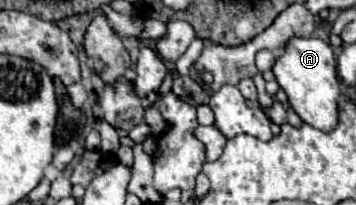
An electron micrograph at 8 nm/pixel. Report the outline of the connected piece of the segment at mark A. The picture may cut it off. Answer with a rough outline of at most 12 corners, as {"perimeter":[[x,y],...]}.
{"perimeter":[[292,37],[272,67],[300,119],[338,123],[332,47]]}

